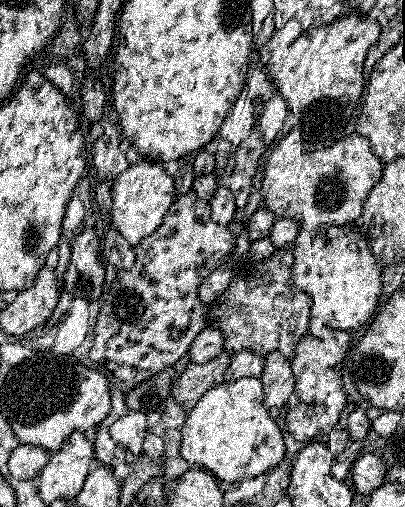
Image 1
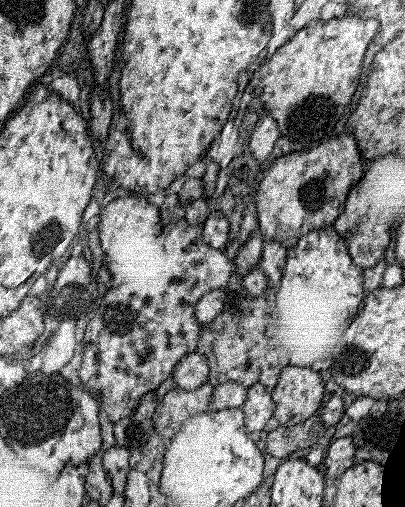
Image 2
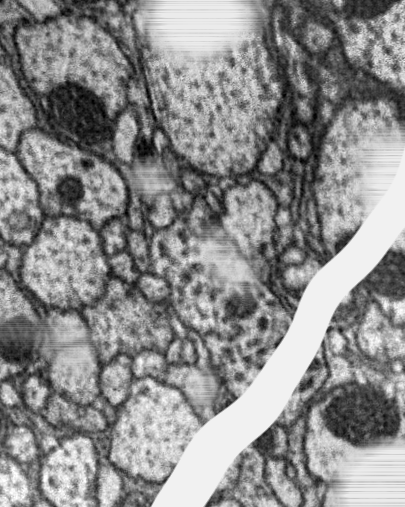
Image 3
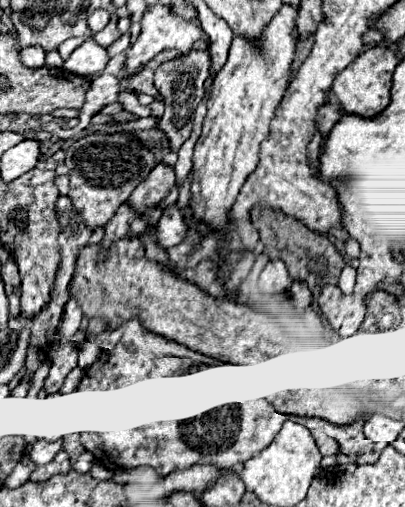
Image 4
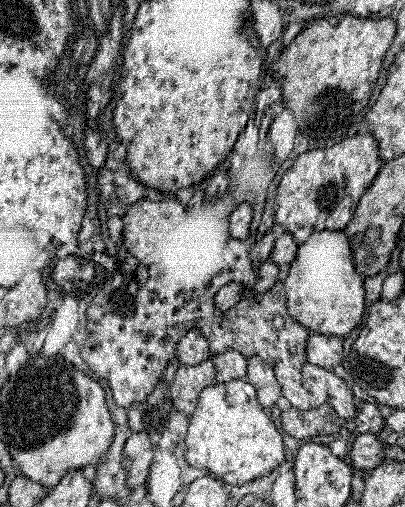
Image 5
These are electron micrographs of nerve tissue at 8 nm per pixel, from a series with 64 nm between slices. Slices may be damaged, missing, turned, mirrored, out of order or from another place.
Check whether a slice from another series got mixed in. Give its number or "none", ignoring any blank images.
4

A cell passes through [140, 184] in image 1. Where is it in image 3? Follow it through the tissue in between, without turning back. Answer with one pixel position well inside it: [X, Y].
[248, 213]

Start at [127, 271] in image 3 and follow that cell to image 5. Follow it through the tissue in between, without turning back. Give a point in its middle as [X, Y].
[266, 277]

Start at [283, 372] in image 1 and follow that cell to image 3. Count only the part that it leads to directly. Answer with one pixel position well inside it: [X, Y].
[116, 377]

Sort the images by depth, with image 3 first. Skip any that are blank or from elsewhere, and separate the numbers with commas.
3, 5, 2, 1

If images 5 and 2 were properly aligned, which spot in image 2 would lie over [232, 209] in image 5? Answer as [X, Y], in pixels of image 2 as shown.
[206, 219]

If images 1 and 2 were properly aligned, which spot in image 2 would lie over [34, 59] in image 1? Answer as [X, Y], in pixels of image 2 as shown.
[42, 70]

